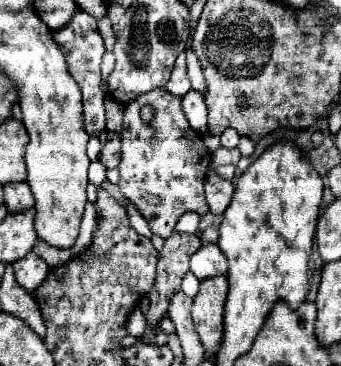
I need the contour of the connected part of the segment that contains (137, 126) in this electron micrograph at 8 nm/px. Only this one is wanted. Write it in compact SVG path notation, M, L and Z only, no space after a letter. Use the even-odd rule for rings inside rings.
M153 89L125 107L125 123L121 133L121 163L119 163L119 189L137 211L147 219L151 231L159 237L169 237L175 223L187 211L205 215L209 211L205 201L203 183L211 163L211 155L203 137L195 133L181 109L177 97L165 89ZM141 105L153 107L153 119L145 123L139 117Z

